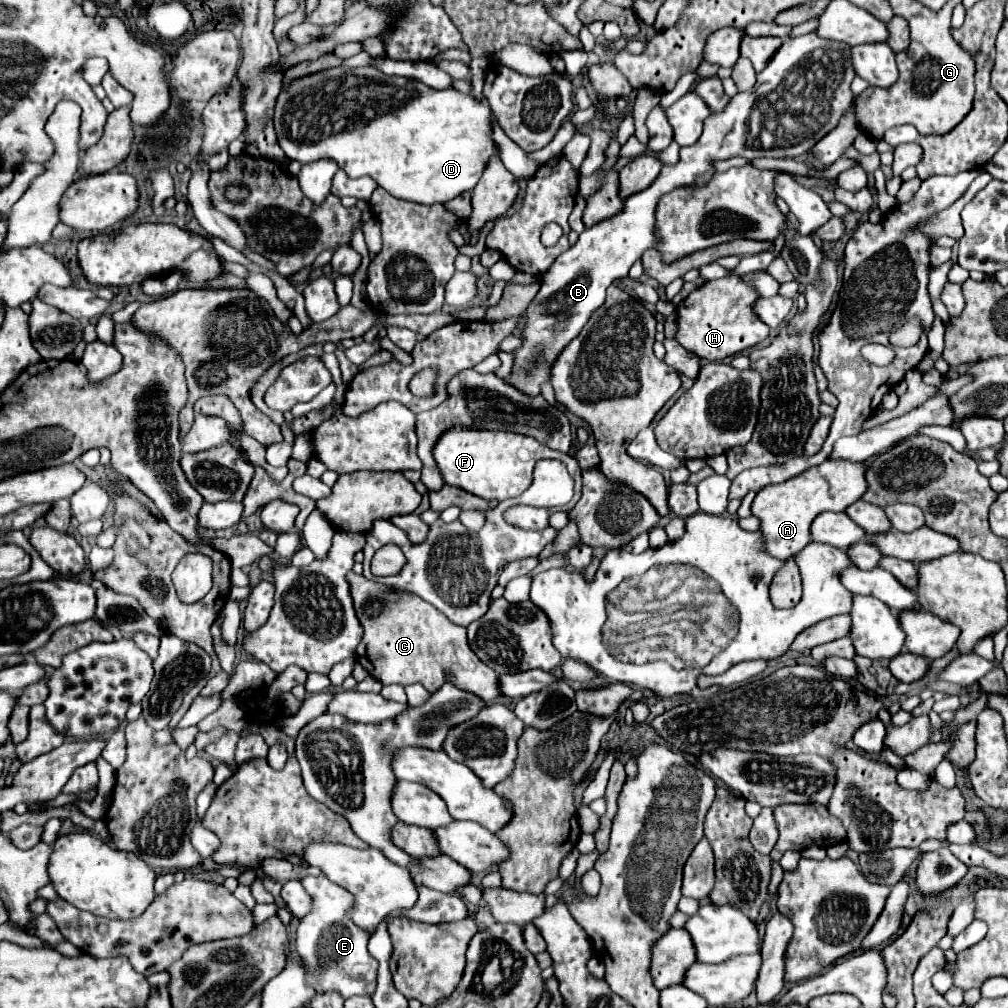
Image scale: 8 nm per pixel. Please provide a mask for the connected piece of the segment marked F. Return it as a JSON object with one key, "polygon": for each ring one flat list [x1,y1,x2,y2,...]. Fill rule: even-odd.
{"polygon":[[453,427,441,435,441,439,437,441,437,445,433,449,433,455,435,455,435,461,441,469,441,475,447,485,461,487,461,489,465,489,477,497,483,497,487,501,489,499,505,501,505,499,521,495,531,485,531,475,533,475,535,463,539,459,553,457,553,459,563,461,569,467,571,477,575,479,575,497,567,505,553,509,553,511,571,511,581,497,581,469,579,469,575,457,571,457,567,453,559,453,555,449,549,449,547,445,543,445,527,435,509,433,509,431]]}

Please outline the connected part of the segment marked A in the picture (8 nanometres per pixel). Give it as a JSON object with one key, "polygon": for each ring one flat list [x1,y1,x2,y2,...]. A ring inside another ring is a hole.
{"polygon":[[833,461,803,471,797,477,787,479,779,485,769,485,757,493,753,501,753,515,761,519,761,533,767,539,767,551,777,559,789,559,811,543,811,521,823,511,845,511,867,491,865,473,869,469,867,461]]}

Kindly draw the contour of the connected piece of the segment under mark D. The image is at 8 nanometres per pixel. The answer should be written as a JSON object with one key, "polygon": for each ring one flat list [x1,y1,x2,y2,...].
{"polygon":[[333,67,333,69,323,69,323,71,317,71,317,73,299,77,295,81,291,81,287,87,281,85,279,99,275,101,275,113,273,113,273,125,275,125,277,141,279,141,279,145,281,145,287,159,307,165,307,163,329,157,329,159,337,161,337,165,347,173,347,177,357,179,357,177,369,175,369,177,373,177,377,181,379,187,387,189,393,197,423,203,423,205,447,203,447,201,455,199,457,195,461,195,465,191,471,191,477,185,477,181,479,181,479,177,481,177,481,173,483,173,483,169,487,165,487,159,493,153,497,153,497,147,491,141,491,123,493,123,491,107,487,103,475,101,471,95,465,95,465,93,453,89,453,87,443,89,443,91,435,91,435,89,431,89,431,87,419,83,419,81,407,79,407,77,395,77,395,75,389,77,389,75,381,73,375,67,353,67,353,69,351,67]]}

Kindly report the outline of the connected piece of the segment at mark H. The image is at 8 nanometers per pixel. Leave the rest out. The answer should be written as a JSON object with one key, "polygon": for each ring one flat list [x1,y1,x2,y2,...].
{"polygon":[[737,275,707,281,679,305,679,331,675,339,685,349,693,351,695,355,707,361,721,361,739,351,755,347,769,335,769,327,763,325,763,321,759,321,759,317,755,317,751,309,755,301,757,293,747,287]]}

